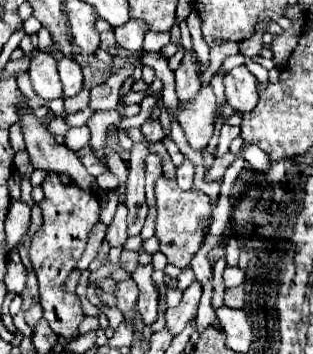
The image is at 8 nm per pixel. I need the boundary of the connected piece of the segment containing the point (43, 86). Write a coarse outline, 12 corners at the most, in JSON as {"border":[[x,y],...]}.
{"border":[[20,47],[30,55],[30,81],[46,101],[58,99],[62,85],[54,57],[32,47]]}

